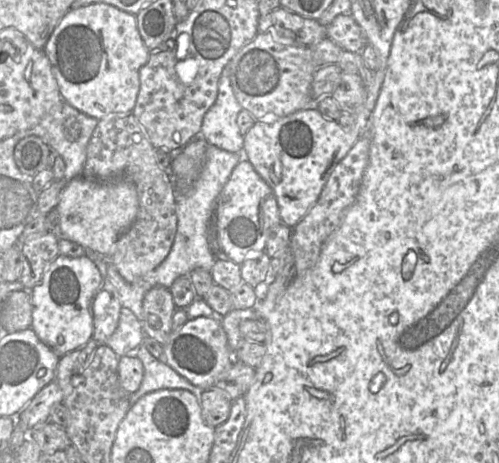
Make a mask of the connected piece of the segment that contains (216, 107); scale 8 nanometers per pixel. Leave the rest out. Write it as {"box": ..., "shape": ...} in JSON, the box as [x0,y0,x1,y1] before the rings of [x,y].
{"box":[200,64,244,154],"shape":[[[229,64],[220,76],[217,98],[203,117],[200,135],[222,150],[243,154],[244,135],[237,125],[241,110],[231,87]]]}

